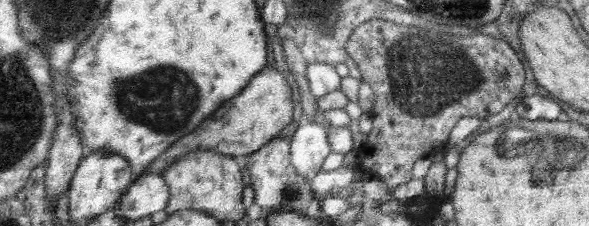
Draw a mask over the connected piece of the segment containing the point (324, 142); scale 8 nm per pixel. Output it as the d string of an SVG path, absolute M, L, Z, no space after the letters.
M304 120L291 137L291 159L298 175L312 181L323 170L326 157L332 153L328 129Z

